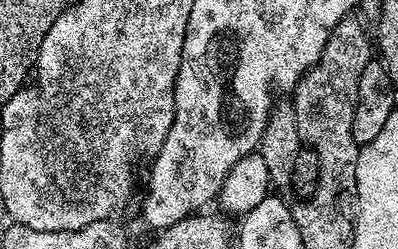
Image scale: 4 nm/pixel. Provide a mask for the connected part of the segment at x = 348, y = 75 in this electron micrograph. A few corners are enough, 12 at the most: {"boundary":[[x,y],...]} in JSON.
{"boundary":[[339,21],[291,93],[302,144],[321,167],[353,159],[364,25]]}

